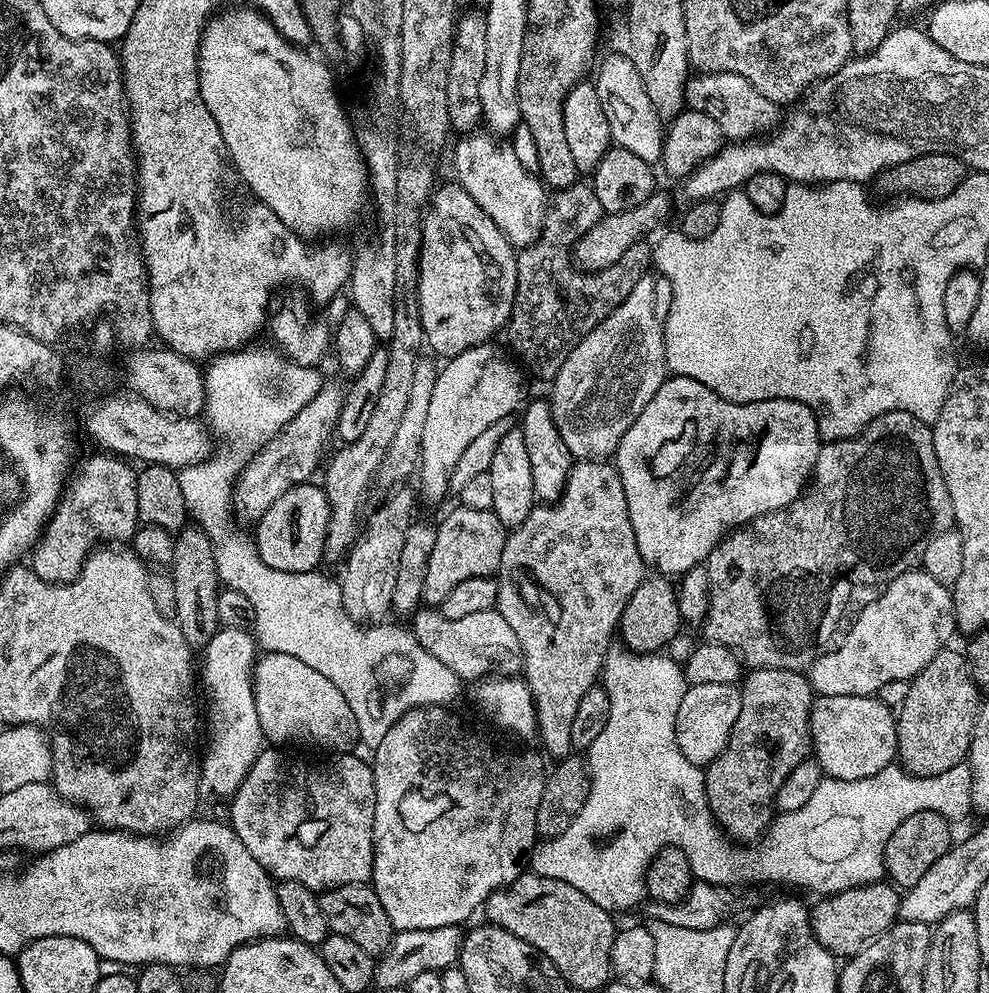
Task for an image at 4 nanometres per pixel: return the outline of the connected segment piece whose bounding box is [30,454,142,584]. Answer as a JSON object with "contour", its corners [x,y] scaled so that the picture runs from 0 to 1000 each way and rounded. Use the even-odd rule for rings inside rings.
{"contour":[[[116,457],[100,458],[82,465],[77,480],[75,475],[71,490],[62,498],[61,507],[30,557],[32,575],[52,588],[69,588],[79,582],[85,563],[98,549],[132,545],[143,531],[138,497],[139,472]]]}

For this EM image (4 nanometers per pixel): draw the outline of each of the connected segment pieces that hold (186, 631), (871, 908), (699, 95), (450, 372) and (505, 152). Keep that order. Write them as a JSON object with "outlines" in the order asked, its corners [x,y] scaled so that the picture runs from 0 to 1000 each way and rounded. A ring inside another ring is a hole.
{"outlines":[[[[187,530],[177,537],[176,562],[172,569],[172,579],[180,601],[176,623],[182,629],[188,647],[194,650],[195,654],[205,654],[223,631],[220,604],[224,595],[222,579],[218,576],[218,557],[205,532]]],[[[887,888],[826,905],[826,910],[819,914],[823,945],[827,945],[830,953],[846,965],[866,963],[877,951],[884,949],[897,935],[907,930],[910,904],[911,899],[901,889]]],[[[714,73],[701,76],[692,89],[692,99],[696,109],[718,115],[718,119],[722,119],[722,123],[730,127],[730,135],[736,143],[751,143],[767,138],[774,132],[772,125],[785,127],[791,121],[790,106],[779,103],[779,99],[766,95],[766,91],[762,91],[762,87],[754,83],[754,79],[741,73]]],[[[497,344],[480,346],[475,352],[456,360],[450,366],[453,368],[442,374],[439,393],[435,393],[435,409],[431,409],[431,430],[427,432],[423,468],[425,495],[437,508],[454,498],[455,477],[459,469],[463,469],[467,453],[491,430],[506,422],[515,422],[517,415],[522,410],[523,414],[531,402],[531,376],[527,368],[513,353],[510,355],[499,347]]],[[[478,131],[462,141],[465,142],[461,150],[459,145],[456,153],[457,165],[461,168],[460,180],[465,188],[483,203],[483,207],[487,207],[487,211],[491,211],[491,216],[495,216],[499,228],[508,232],[519,250],[527,252],[540,245],[549,230],[552,204],[552,189],[545,176],[528,171],[517,148],[510,146],[509,149],[506,146],[509,144],[492,132]]]]}

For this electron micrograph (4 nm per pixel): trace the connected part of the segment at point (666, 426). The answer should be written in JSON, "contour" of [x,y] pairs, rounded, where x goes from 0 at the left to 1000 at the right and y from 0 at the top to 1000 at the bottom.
{"contour":[[[676,378],[665,393],[665,397],[661,397],[661,401],[653,405],[653,413],[649,413],[649,417],[641,421],[641,429],[637,429],[633,437],[629,437],[629,445],[623,450],[621,456],[621,466],[629,481],[629,489],[633,493],[633,514],[637,514],[637,530],[641,530],[641,546],[645,546],[645,558],[649,558],[652,569],[676,582],[687,582],[702,570],[712,568],[725,548],[743,532],[748,532],[776,516],[786,516],[799,506],[803,506],[818,486],[821,472],[825,470],[830,446],[831,440],[827,433],[825,416],[819,413],[819,409],[811,409],[811,405],[771,403],[747,407],[722,397],[718,389],[710,389],[710,385],[702,385],[702,381]]]}

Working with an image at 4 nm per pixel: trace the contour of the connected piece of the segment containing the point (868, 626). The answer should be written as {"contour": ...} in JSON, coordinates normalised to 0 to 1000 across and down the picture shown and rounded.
{"contour":[[[933,574],[904,582],[892,599],[871,613],[853,646],[830,659],[815,675],[825,701],[886,701],[896,687],[920,687],[944,659],[960,652],[959,644],[969,636],[960,591]]]}

